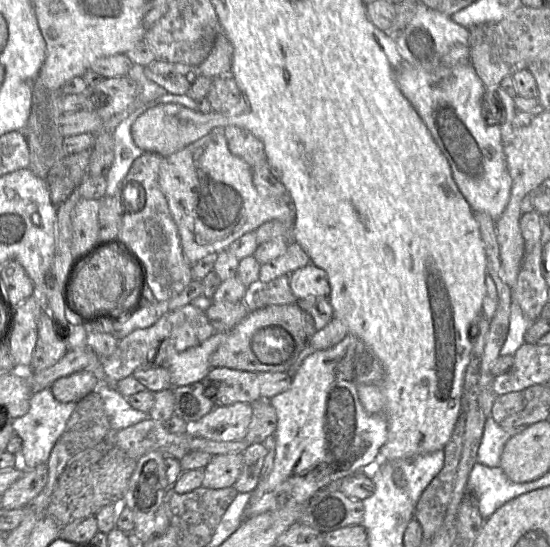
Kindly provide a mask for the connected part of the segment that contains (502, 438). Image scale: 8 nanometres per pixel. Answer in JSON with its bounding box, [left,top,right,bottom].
[477,416,524,467]

